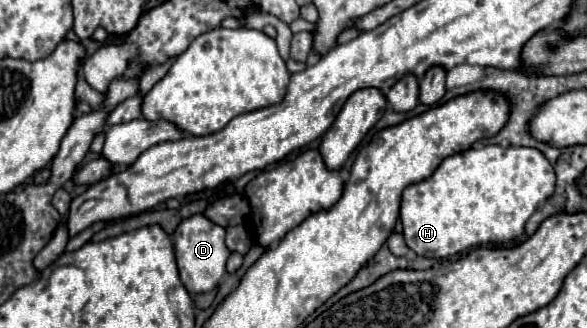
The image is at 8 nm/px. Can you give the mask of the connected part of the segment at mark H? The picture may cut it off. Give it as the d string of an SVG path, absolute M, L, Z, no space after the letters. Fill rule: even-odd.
M485 145L479 149L467 149L463 153L443 159L437 171L421 181L413 183L403 191L401 201L401 223L405 243L421 257L443 259L461 253L469 247L489 245L489 243L509 243L523 235L527 219L543 205L555 189L555 171L545 155L531 147L499 147Z

